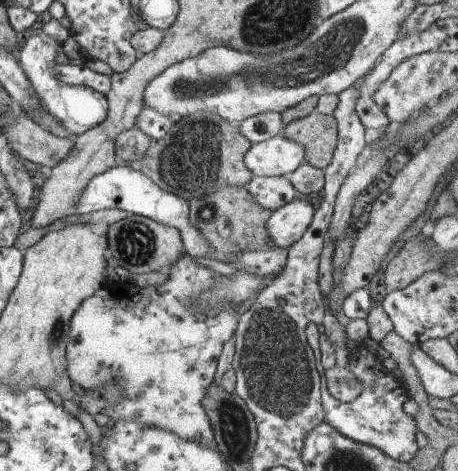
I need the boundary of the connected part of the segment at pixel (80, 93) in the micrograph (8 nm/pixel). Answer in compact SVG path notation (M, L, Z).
M41 32L26 34L26 44L19 53L19 66L32 82L34 91L43 105L43 110L57 119L71 134L79 136L93 127L100 125L108 113L108 100L103 93L88 86L71 86L63 84L55 75L55 57L60 43Z

